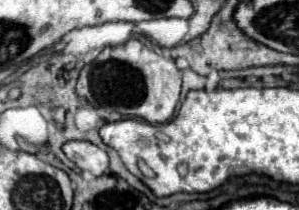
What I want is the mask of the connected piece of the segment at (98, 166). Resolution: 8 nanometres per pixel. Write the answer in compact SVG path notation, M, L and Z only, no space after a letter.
M71 140L63 144L65 156L75 162L81 170L91 172L93 176L103 176L109 168L109 158L107 152L101 150L99 146L85 142L85 140Z

